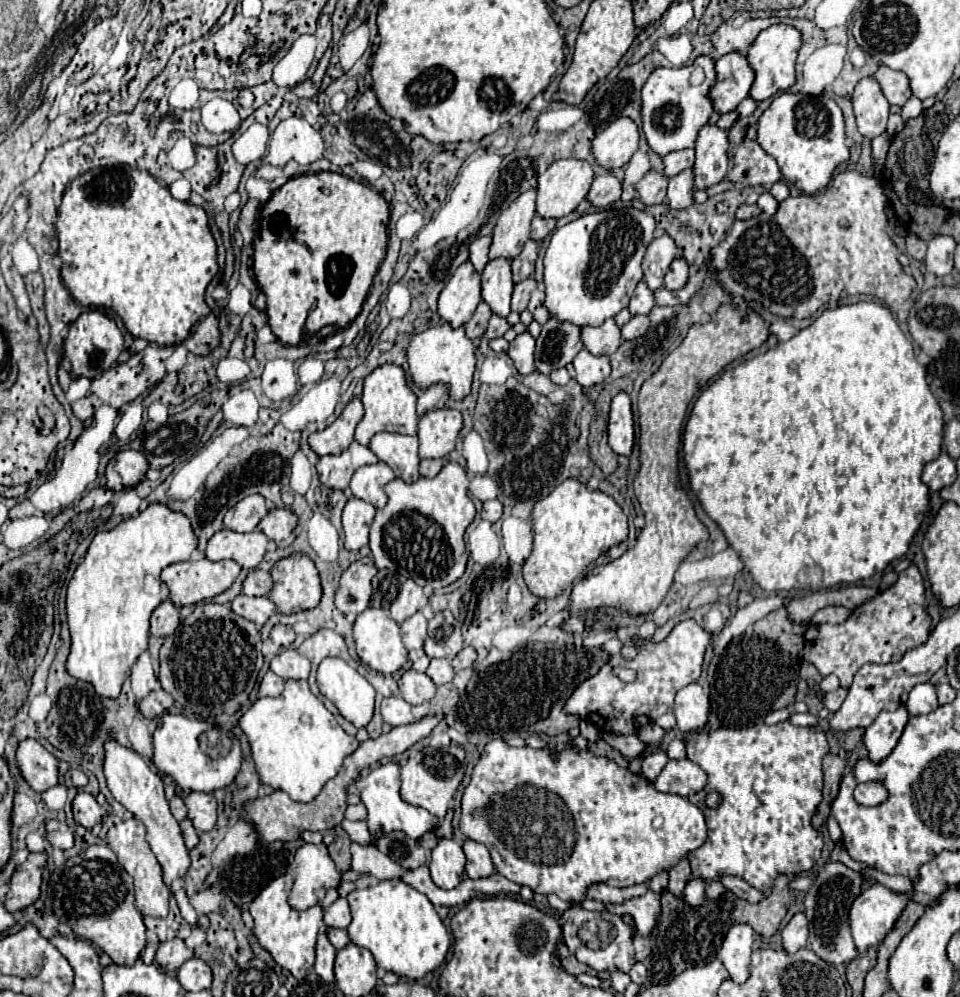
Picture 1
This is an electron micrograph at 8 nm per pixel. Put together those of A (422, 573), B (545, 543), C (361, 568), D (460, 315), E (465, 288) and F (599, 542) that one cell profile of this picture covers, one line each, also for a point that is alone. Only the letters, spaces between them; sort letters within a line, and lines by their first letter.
A
B F
C
D E

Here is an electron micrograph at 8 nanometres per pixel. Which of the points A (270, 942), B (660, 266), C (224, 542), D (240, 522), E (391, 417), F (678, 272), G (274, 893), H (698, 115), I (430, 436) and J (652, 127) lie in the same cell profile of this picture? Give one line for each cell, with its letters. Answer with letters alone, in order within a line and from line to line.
A G
B
C
D
E
F
H J
I

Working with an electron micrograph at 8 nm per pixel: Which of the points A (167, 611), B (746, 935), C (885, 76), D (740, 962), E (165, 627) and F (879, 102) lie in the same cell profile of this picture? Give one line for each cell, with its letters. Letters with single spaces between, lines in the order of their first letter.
A E
B D
C
F

